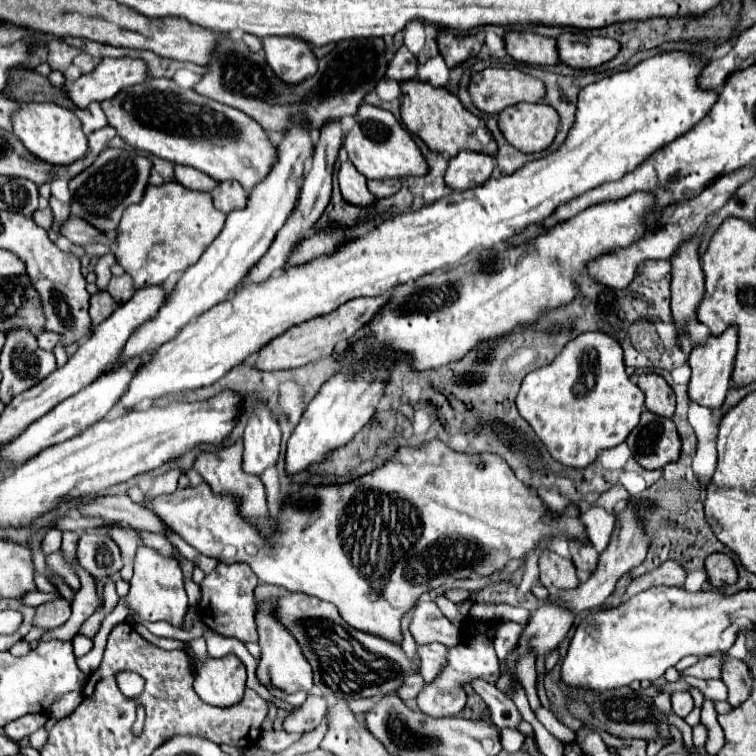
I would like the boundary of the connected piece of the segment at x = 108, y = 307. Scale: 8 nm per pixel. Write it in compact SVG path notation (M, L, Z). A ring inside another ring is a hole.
M99 290L99 292L91 294L91 300L89 300L89 316L91 316L93 328L99 326L115 308L117 308L117 304L115 304L115 300L107 292Z

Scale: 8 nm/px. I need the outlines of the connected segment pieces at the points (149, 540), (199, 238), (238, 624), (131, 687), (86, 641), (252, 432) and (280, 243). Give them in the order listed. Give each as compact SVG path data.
M142 531L141 535L144 545L157 550L157 552L159 552L159 554L163 554L163 556L174 557L173 547L165 536L145 531Z
M179 182L147 186L143 200L123 212L117 230L117 262L133 276L135 288L161 284L163 280L177 276L179 270L193 266L211 238L223 230L225 220L227 216L221 210L215 210L209 192L193 192Z
M245 562L235 564L217 564L217 568L203 578L201 586L201 604L199 608L199 620L205 622L211 630L215 630L221 636L231 636L241 642L257 642L257 630L255 630L255 586L257 576Z
M119 672L117 674L117 684L119 684L119 690L125 694L125 696L139 696L141 690L143 690L143 678L139 674L133 674L133 672Z
M75 636L75 638L73 638L73 652L75 652L75 658L85 656L85 654L91 650L91 646L93 646L91 638L85 638L85 636Z
M259 404L253 416L249 418L243 436L243 446L243 472L261 476L265 468L277 464L281 448L281 430L277 420L263 404Z
M327 122L323 128L321 128L321 136L319 136L319 142L315 144L315 154L313 154L313 166L309 168L305 180L303 180L303 186L301 186L301 196L299 196L299 204L295 208L295 212L291 214L291 218L287 220L287 224L283 226L283 230L279 230L279 234L275 236L275 242L271 244L271 250L267 250L267 254L255 264L255 268L251 270L251 274L247 276L247 280L251 282L263 282L267 280L275 270L283 268L291 250L295 248L295 244L307 236L311 230L313 230L313 224L319 220L319 216L323 214L325 206L329 204L331 200L331 174L333 174L333 164L335 164L335 158L337 158L337 152L339 152L339 146L341 146L341 124L339 122Z

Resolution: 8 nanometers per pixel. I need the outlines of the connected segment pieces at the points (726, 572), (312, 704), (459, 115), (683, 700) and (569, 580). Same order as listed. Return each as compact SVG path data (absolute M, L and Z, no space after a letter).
M711 554L705 560L705 570L707 570L709 582L713 586L727 586L727 584L735 584L739 580L737 566L731 560L731 556L727 556L727 554Z
M311 694L311 696L301 704L301 708L299 708L297 712L293 712L293 714L285 720L283 728L285 728L287 732L305 734L305 732L313 730L313 728L323 720L325 714L327 714L327 702L323 700L323 696Z
M417 78L401 82L403 90L403 104L401 104L401 120L407 130L419 136L431 150L435 152L449 152L455 156L459 150L473 150L473 152L487 152L495 154L497 144L487 130L485 122L469 112L455 94L451 94L445 86L431 86L429 82L421 82Z
M675 692L671 696L671 702L673 702L673 712L681 718L685 718L693 710L693 698L689 692Z
M543 550L539 556L539 580L545 588L561 588L561 590L577 588L579 584L573 562L549 550Z

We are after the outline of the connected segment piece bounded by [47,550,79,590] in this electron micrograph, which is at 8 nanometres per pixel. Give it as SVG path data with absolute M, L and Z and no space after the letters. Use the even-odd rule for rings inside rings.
M57 550L57 552L53 552L53 554L47 556L47 566L49 566L51 572L63 576L65 582L67 582L71 588L79 590L79 576L77 576L77 572L73 570L73 566L65 560L65 554L63 554L61 550Z

